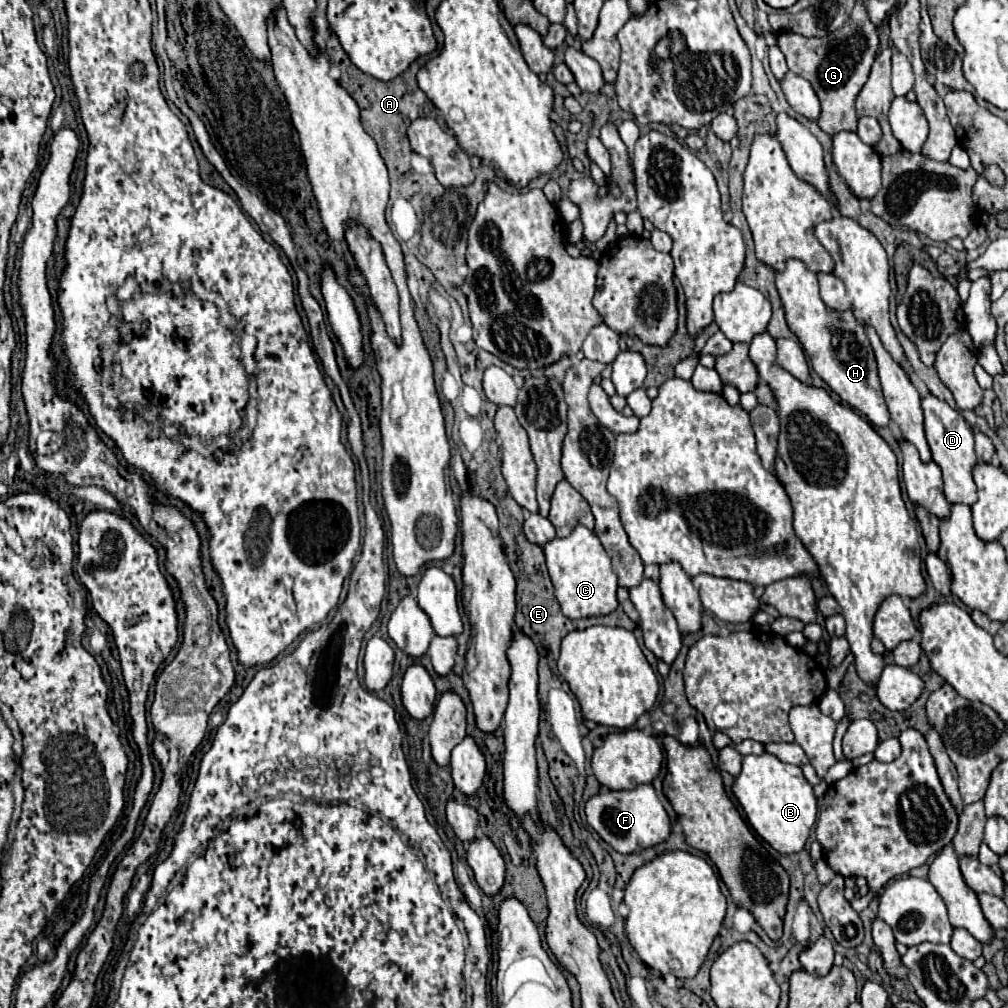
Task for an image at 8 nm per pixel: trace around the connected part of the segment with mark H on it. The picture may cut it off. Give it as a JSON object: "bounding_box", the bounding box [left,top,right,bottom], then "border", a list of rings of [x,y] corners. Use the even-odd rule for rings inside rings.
{"bounding_box":[775,259,889,427],"border":[[[789,259],[785,271],[775,273],[775,281],[783,301],[787,325],[807,351],[815,373],[829,385],[833,393],[841,397],[843,405],[863,413],[875,427],[887,427],[889,411],[881,393],[877,363],[865,327],[861,327],[853,315],[849,315],[849,311],[837,313],[827,309],[819,297],[817,275],[811,273],[801,261]]]}

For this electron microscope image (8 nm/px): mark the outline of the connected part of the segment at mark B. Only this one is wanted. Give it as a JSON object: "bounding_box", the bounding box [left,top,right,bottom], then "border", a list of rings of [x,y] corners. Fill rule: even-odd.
{"bounding_box":[733,755,817,855],"border":[[[747,755],[743,769],[733,783],[733,795],[747,813],[751,827],[781,855],[799,853],[809,839],[817,815],[817,797],[801,769],[779,761],[775,755]]]}

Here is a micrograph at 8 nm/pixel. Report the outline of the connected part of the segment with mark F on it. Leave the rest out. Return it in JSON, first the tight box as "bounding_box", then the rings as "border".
{"bounding_box":[585,783,671,853],"border":[[[649,783],[637,785],[631,791],[599,791],[585,803],[585,817],[599,837],[619,853],[633,853],[639,847],[653,847],[671,833],[669,815],[665,813],[653,785]]]}

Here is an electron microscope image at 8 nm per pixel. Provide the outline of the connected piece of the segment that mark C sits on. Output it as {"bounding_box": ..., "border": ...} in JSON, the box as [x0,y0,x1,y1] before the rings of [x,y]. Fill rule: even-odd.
{"bounding_box":[543,525,617,619],"border":[[[577,525],[571,535],[551,539],[543,547],[547,571],[555,587],[555,597],[569,619],[607,615],[617,609],[617,577],[611,569],[611,559],[605,553],[599,537],[583,525]]]}

